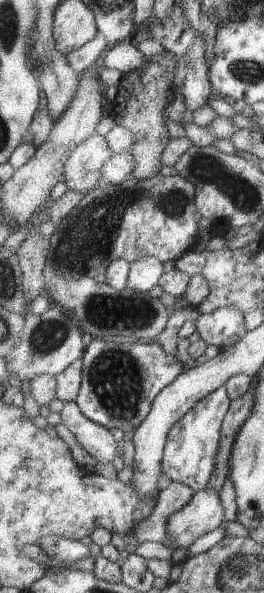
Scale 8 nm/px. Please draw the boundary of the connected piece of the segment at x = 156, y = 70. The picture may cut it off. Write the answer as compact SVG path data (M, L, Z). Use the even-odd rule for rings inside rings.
M167 51L160 55L147 56L143 68L124 76L117 87L116 98L109 106L109 115L114 122L127 127L135 136L129 152L135 157L136 167L130 178L145 180L159 174L159 170L163 168L164 152L172 138L167 130L167 106L173 104L179 89L175 86L176 70L173 57L174 54Z

